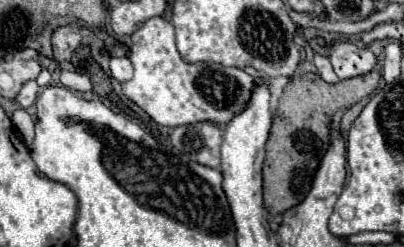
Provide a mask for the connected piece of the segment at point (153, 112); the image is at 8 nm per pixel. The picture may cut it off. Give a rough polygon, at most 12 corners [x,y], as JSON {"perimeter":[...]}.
{"perimeter":[[174,26],[132,34],[122,92],[160,126],[226,126],[250,102],[240,68],[188,64]]}

